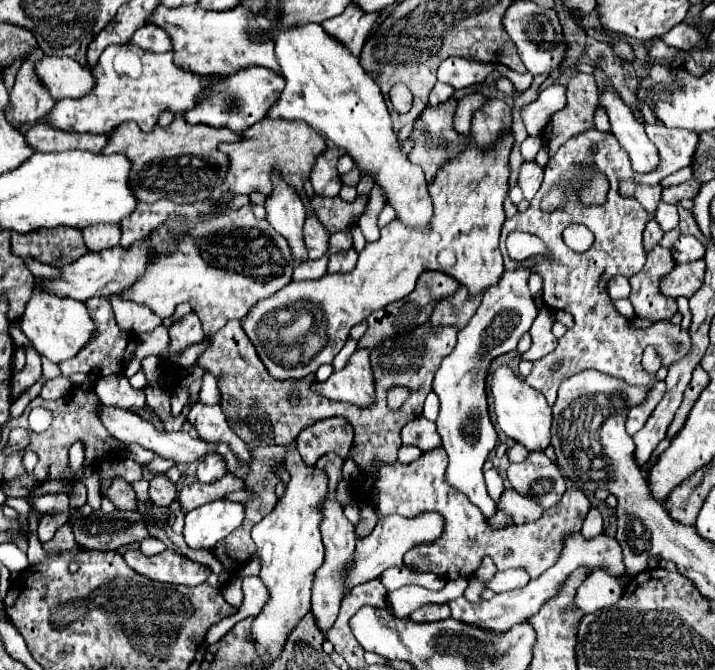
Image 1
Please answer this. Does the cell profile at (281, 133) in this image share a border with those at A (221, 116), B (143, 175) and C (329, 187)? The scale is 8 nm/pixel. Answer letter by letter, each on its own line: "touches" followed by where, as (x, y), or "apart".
A: touches (253, 124)
B: touches (227, 155)
C: touches (316, 157)

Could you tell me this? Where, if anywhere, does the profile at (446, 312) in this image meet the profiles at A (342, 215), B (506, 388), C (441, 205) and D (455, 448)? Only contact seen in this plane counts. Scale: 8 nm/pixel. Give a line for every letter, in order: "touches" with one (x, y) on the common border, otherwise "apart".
A: apart
B: apart
C: touches (468, 291)
D: touches (473, 314)

